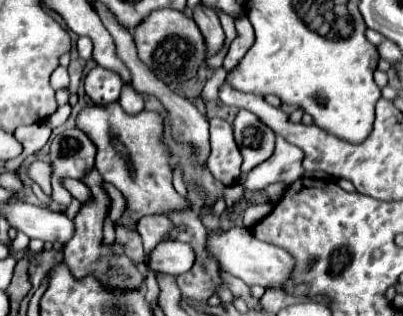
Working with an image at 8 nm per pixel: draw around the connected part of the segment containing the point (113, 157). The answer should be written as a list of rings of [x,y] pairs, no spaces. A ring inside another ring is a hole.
[[[111,102],[105,106],[89,104],[77,114],[75,126],[83,130],[89,136],[89,140],[95,144],[97,148],[95,168],[101,174],[101,178],[113,184],[125,196],[125,212],[115,222],[117,226],[135,230],[137,222],[143,216],[189,210],[189,200],[177,194],[171,184],[171,166],[169,166],[171,152],[163,144],[163,114],[161,112],[141,110],[139,114],[131,116],[121,108],[119,102]],[[113,138],[117,138],[125,146],[131,166],[133,166],[133,174],[131,174],[129,162],[121,156],[119,150],[115,150]]]

